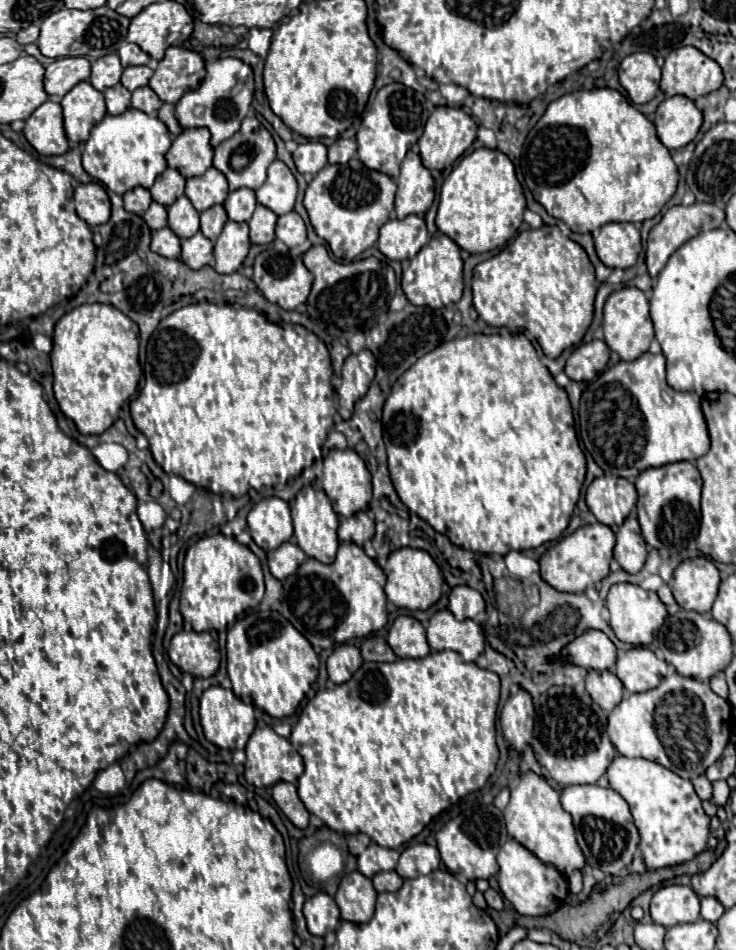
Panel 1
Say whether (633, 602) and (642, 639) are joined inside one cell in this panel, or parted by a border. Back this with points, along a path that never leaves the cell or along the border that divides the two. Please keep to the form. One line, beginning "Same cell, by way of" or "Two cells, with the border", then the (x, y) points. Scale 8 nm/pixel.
Same cell, by way of (638, 621)

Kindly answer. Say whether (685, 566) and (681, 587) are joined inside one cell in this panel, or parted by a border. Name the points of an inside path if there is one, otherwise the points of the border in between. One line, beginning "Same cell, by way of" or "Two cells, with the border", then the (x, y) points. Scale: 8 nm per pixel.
Same cell, by way of (686, 577)

